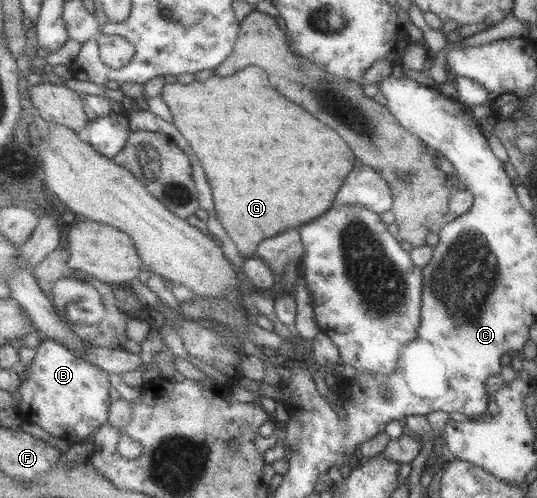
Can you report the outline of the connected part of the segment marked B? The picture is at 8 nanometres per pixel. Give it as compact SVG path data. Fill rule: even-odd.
M42 338L32 363L25 369L27 378L18 389L19 415L47 433L65 439L69 445L92 441L110 418L109 373L85 360L67 345Z

